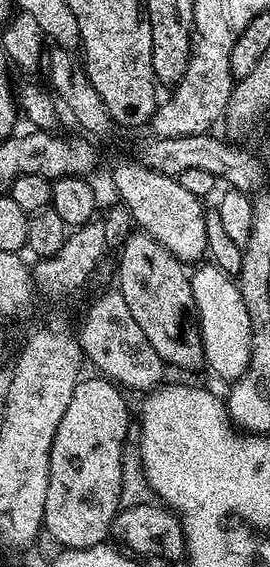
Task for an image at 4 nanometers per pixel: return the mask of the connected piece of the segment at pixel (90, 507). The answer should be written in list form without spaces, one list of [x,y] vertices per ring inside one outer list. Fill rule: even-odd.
[[[84,378],[73,389],[73,401],[69,401],[69,405],[65,409],[65,417],[61,417],[61,421],[57,425],[57,433],[53,437],[53,445],[49,453],[49,489],[45,493],[43,526],[46,534],[51,534],[60,543],[58,546],[63,549],[89,549],[98,543],[107,543],[113,531],[115,517],[121,510],[119,498],[123,495],[123,442],[127,439],[127,403],[123,400],[124,392],[110,379],[94,378]]]

